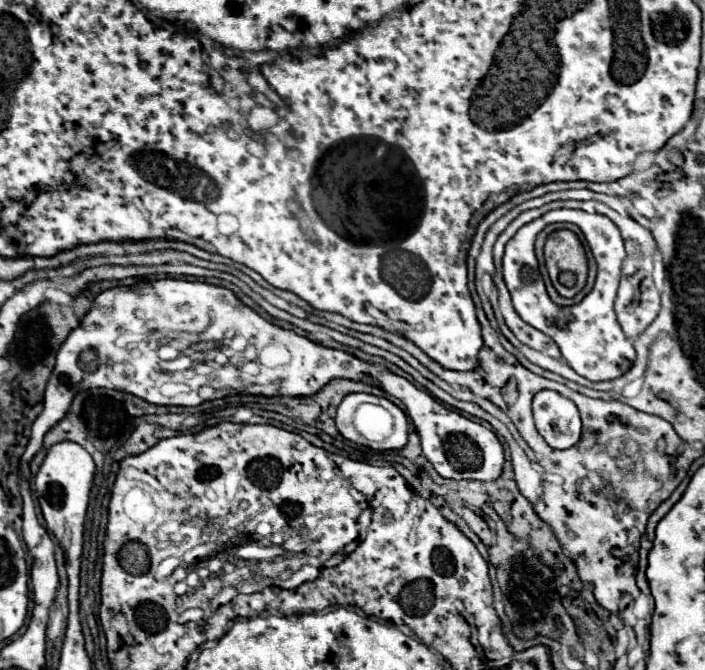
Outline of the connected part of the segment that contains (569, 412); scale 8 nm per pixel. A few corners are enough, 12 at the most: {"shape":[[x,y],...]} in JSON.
{"shape":[[553,390],[533,398],[537,432],[551,448],[579,442],[577,406]]}

